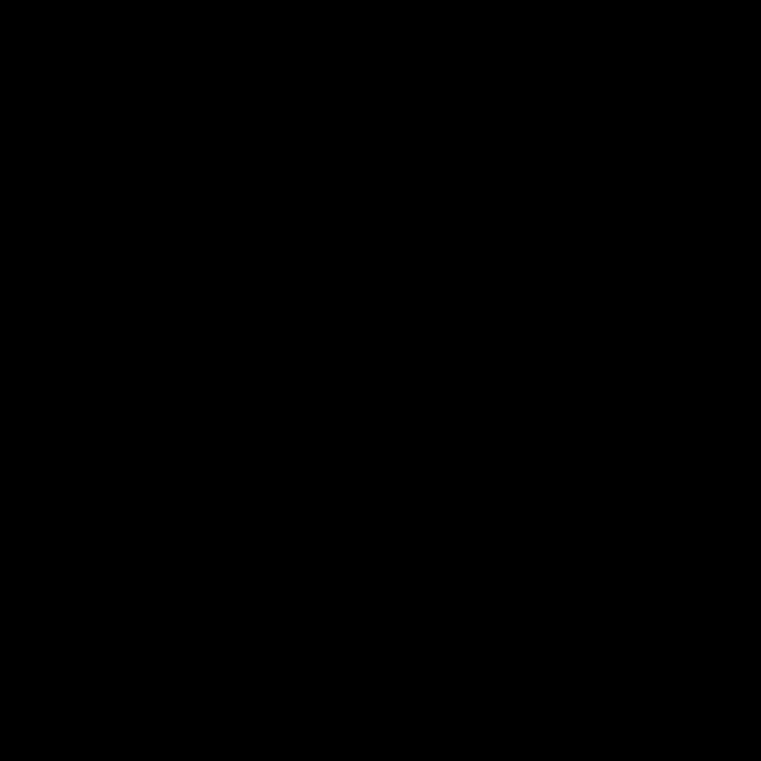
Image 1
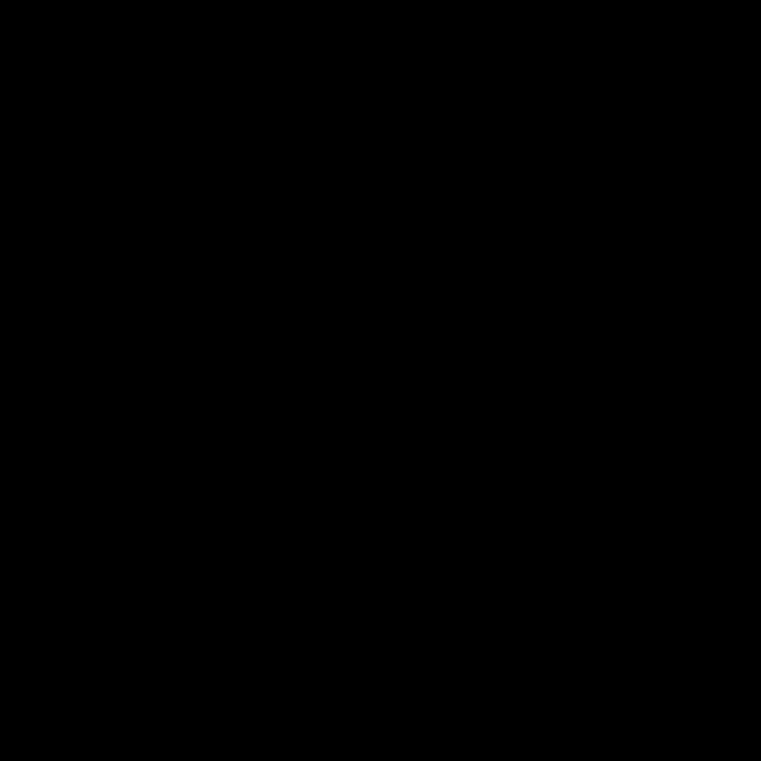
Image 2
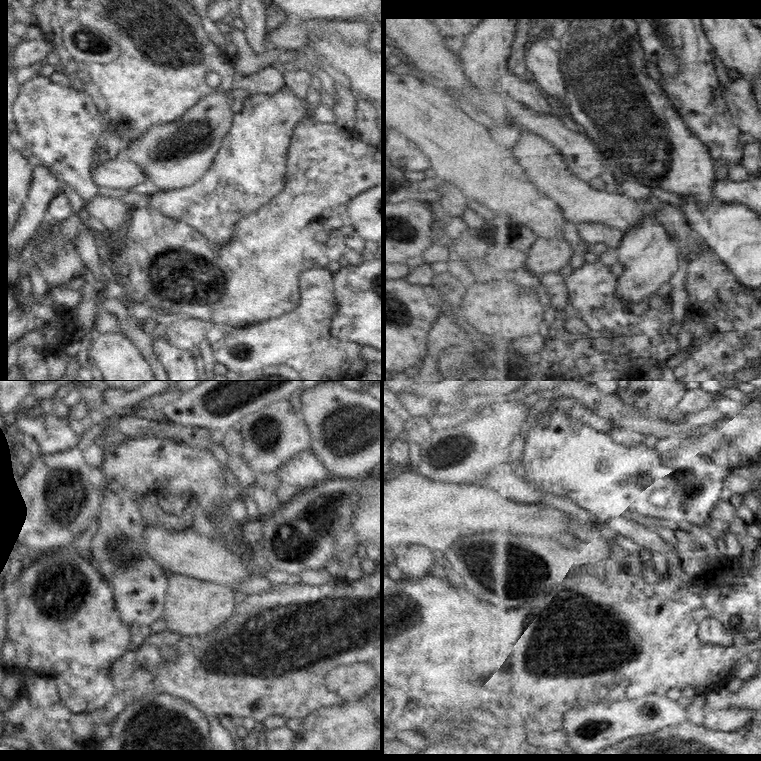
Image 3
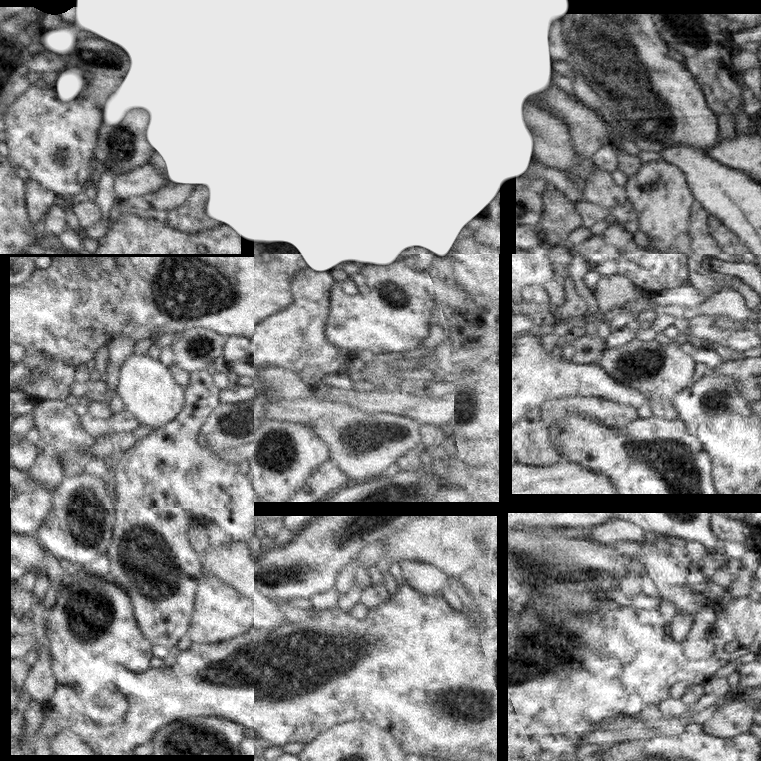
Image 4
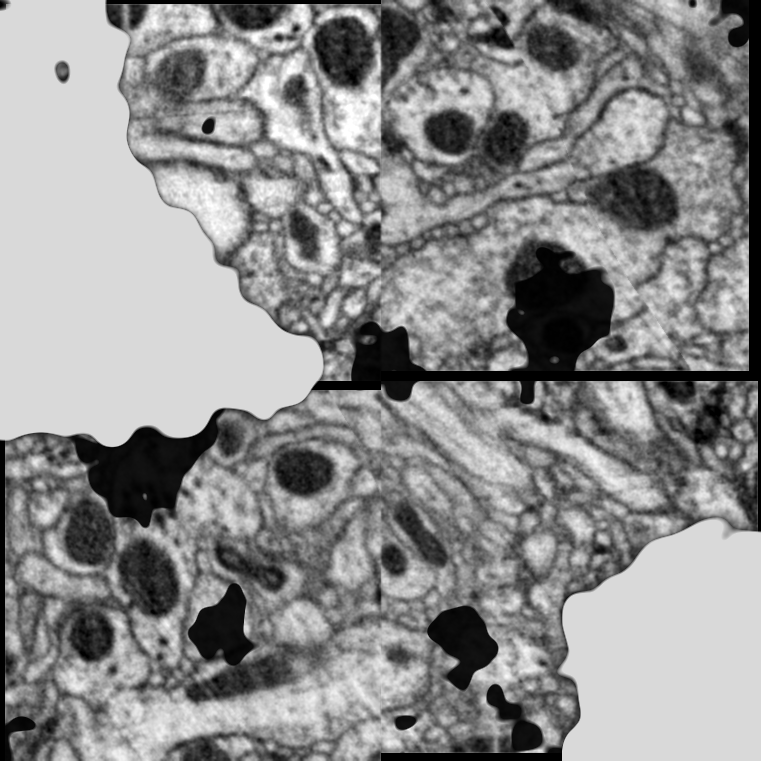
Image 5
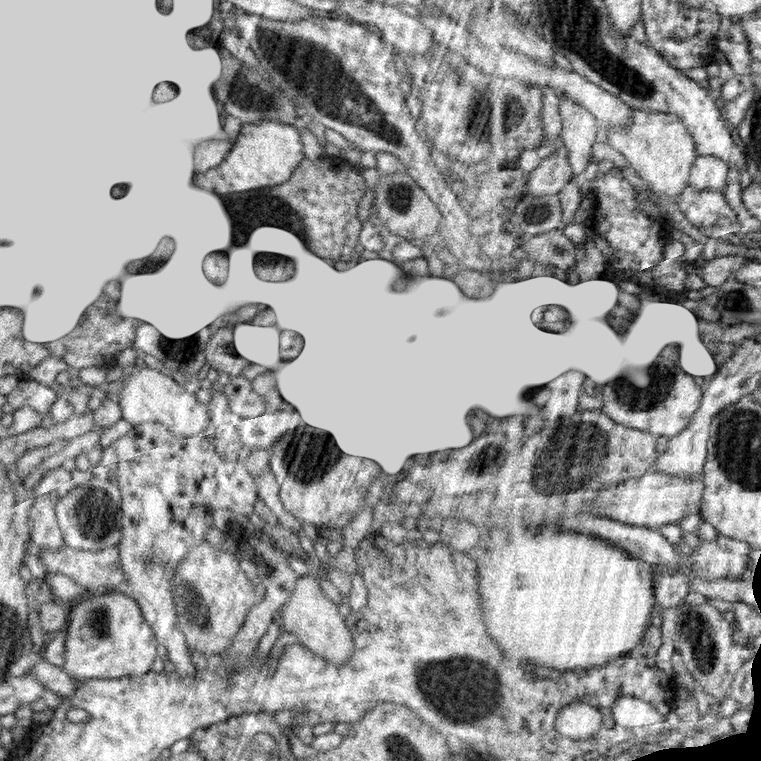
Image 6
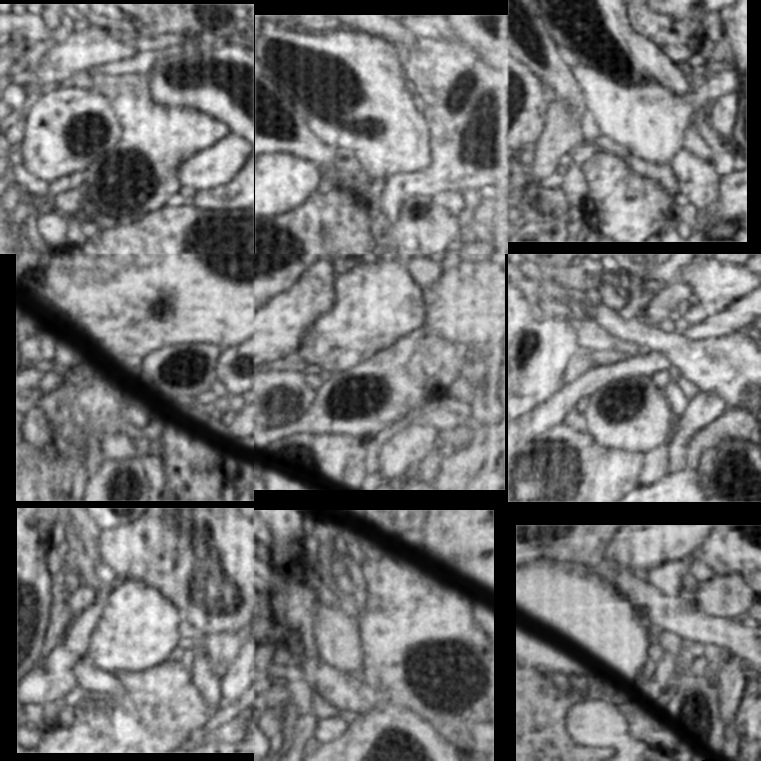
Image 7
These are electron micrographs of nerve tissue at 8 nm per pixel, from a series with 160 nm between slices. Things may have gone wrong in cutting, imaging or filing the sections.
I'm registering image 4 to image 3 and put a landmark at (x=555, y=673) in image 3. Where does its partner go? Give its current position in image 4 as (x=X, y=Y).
(x=540, y=681)

